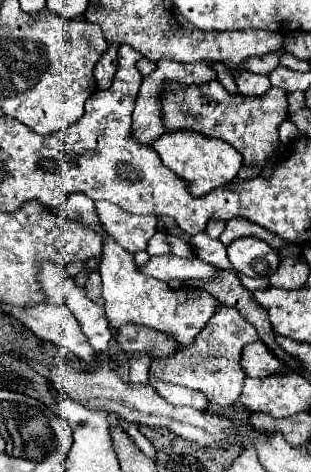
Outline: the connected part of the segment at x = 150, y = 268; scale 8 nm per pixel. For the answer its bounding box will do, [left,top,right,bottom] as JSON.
[142,254,220,282]

